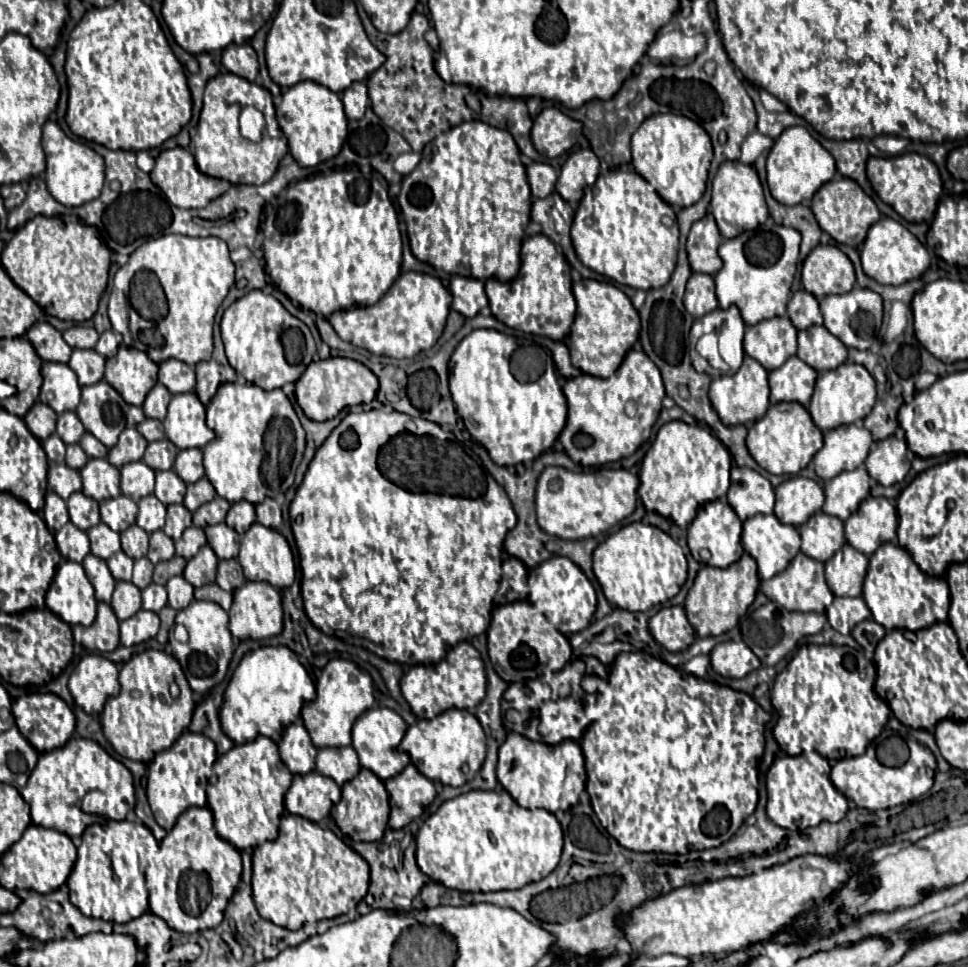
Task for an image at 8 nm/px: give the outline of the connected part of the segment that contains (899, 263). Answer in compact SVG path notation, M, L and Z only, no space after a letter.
M881 217L867 233L867 239L861 247L861 263L863 271L875 281L883 285L901 285L923 275L923 271L929 267L929 253L901 223L889 217Z

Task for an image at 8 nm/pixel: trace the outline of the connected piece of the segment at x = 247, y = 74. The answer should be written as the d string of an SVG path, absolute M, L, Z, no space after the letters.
M231 43L229 47L225 47L221 63L229 73L235 73L247 81L255 81L259 73L257 53L249 43L243 43L243 45Z

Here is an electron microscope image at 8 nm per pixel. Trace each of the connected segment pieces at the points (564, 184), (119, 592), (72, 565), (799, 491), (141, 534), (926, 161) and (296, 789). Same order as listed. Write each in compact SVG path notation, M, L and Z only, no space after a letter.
M577 149L563 163L555 189L565 201L577 203L583 197L583 187L593 185L597 175L599 175L597 155L591 149Z
M117 581L115 593L111 599L111 607L113 607L119 621L133 617L141 609L141 591L133 583Z
M63 561L45 597L47 607L69 625L91 625L95 621L97 599L81 563Z
M791 477L783 481L777 489L777 501L775 501L775 517L785 523L799 527L807 517L813 513L819 513L825 501L823 489L817 481L807 477Z
M131 525L129 529L125 529L121 533L121 547L131 559L145 557L147 549L149 549L149 535L143 529L139 529L137 525Z
M903 153L895 157L871 157L867 161L867 175L877 195L885 203L889 203L905 221L929 223L933 219L943 185L941 185L939 171L929 157L919 153Z
M311 771L293 777L293 785L285 795L285 807L289 813L317 823L329 815L339 797L341 789L339 785L335 785L335 781L323 777L319 771Z

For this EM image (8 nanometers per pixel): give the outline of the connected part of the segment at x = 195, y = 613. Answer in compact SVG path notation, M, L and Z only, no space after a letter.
M191 601L191 605L187 605L177 613L175 623L185 625L189 633L189 641L179 643L171 637L169 643L173 647L173 655L181 663L185 677L189 681L189 687L199 695L205 695L213 685L225 679L229 661L235 651L231 631L229 631L229 615L221 605L215 605L213 601Z

